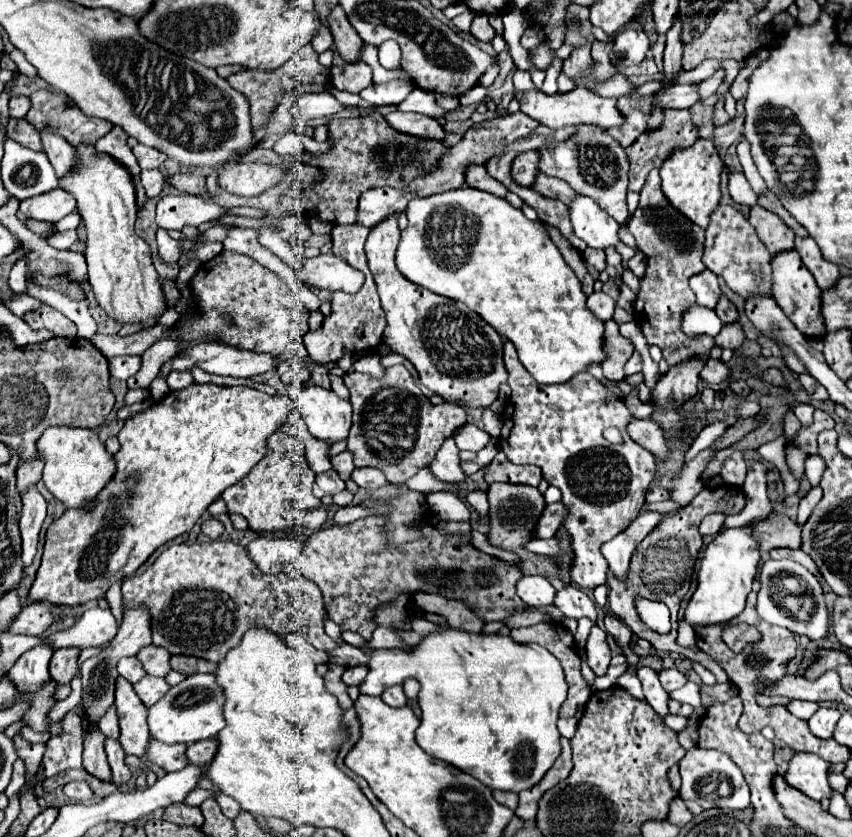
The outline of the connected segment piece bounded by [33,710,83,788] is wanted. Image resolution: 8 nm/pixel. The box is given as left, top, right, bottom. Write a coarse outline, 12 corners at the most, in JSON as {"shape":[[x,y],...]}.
{"shape":[[61,718],[61,734],[51,736],[43,756],[43,777],[81,768],[81,718]]}

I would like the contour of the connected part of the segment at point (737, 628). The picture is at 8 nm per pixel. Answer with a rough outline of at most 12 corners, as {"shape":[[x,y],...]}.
{"shape":[[749,624],[723,628],[723,642],[733,652],[761,640],[757,628]]}

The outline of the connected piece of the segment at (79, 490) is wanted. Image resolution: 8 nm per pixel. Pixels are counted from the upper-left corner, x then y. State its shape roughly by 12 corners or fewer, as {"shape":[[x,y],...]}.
{"shape":[[47,428],[43,482],[65,508],[91,510],[115,476],[89,428]]}

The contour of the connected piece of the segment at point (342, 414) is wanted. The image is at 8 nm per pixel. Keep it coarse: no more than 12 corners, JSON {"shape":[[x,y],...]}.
{"shape":[[303,384],[287,394],[311,436],[327,444],[349,438],[351,402]]}

